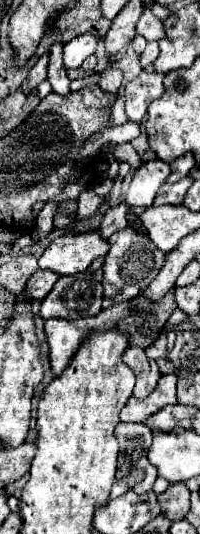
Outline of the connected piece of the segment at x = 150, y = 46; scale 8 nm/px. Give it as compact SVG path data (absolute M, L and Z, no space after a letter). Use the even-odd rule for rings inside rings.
M153 41L153 43L147 43L147 49L139 55L139 63L141 63L141 67L147 69L147 67L157 59L157 55L159 55L159 47L157 47L157 43L155 43L155 41Z

